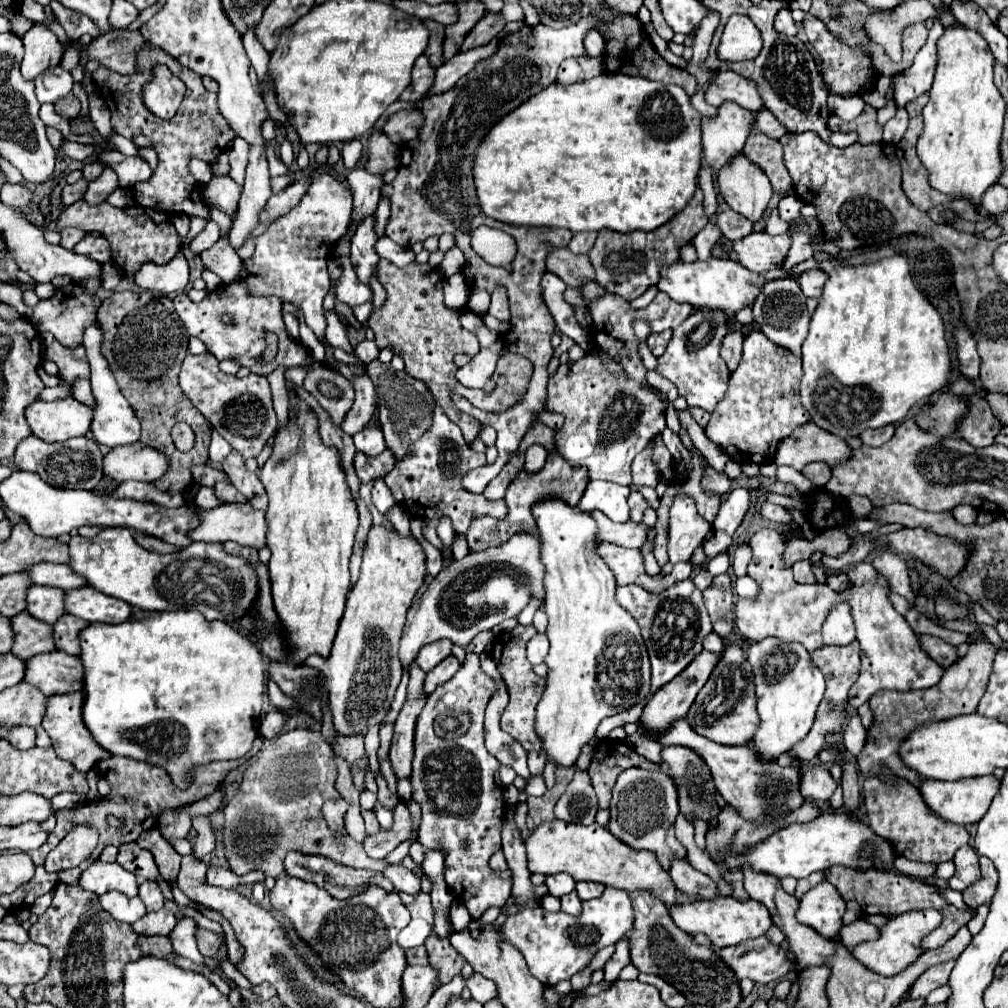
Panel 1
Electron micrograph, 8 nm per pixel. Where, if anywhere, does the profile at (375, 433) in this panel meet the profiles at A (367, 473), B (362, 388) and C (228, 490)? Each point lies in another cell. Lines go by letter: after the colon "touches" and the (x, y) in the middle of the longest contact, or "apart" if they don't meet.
A: touches (370, 455)
B: touches (362, 429)
C: apart

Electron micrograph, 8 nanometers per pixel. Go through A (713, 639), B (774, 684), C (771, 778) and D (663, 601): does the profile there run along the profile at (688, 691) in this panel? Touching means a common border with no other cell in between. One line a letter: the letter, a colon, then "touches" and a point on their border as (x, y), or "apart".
A: touches (712, 651)
B: apart
C: touches (668, 726)
D: touches (679, 674)

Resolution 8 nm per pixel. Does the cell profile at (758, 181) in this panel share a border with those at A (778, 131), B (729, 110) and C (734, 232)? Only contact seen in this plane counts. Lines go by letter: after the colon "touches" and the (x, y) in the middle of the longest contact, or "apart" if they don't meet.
A: apart
B: touches (729, 161)
C: touches (741, 214)

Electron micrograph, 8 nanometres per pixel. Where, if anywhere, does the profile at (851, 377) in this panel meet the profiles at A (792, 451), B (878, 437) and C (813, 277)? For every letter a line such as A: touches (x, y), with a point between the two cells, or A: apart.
A: touches (827, 431)
B: touches (876, 428)
C: touches (825, 282)

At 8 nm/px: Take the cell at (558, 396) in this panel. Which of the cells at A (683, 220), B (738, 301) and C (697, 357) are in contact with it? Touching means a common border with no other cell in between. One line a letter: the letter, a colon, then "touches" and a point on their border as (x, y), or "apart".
A: touches (617, 295)
B: touches (677, 300)
C: touches (684, 320)

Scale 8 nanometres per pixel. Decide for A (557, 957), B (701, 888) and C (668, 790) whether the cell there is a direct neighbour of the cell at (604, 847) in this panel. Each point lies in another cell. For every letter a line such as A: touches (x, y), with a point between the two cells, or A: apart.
A: touches (617, 888)
B: touches (672, 880)
C: touches (635, 848)

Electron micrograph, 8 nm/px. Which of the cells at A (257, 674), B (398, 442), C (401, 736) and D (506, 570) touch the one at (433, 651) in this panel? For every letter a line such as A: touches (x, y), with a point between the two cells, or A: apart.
A: apart
B: apart
C: touches (420, 667)
D: touches (433, 642)

